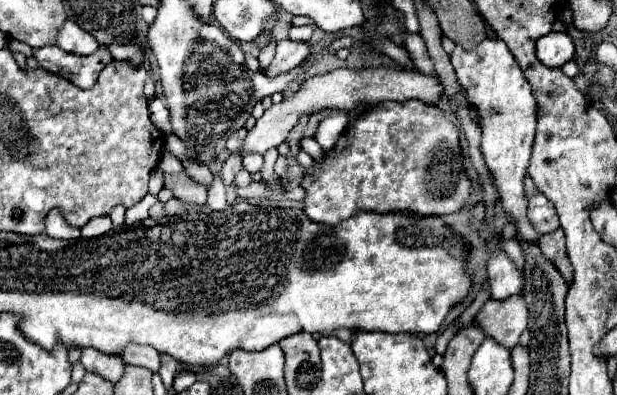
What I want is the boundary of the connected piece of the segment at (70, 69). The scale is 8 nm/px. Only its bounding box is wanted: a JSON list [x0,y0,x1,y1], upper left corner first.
[33,45,113,89]

